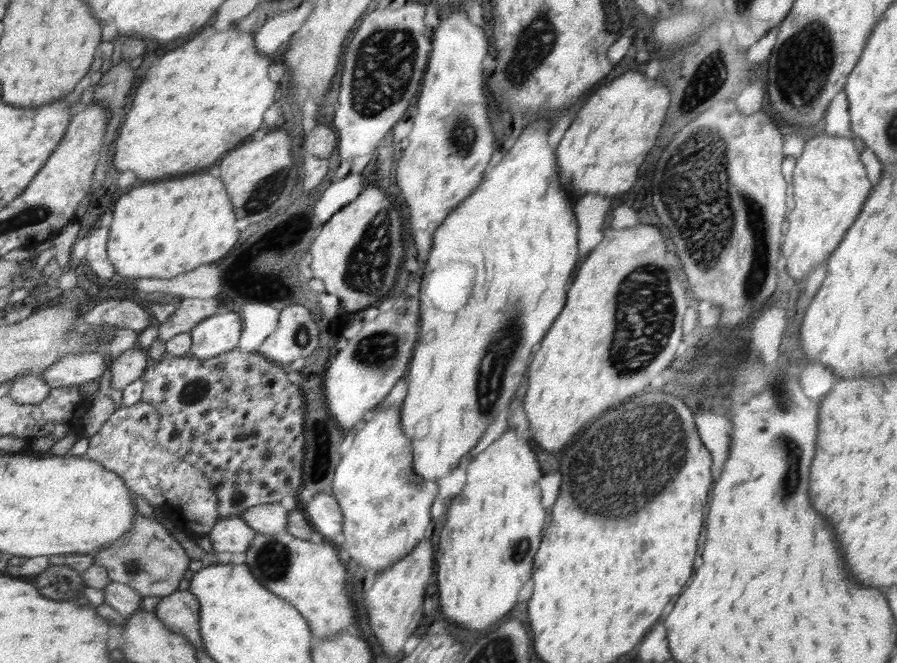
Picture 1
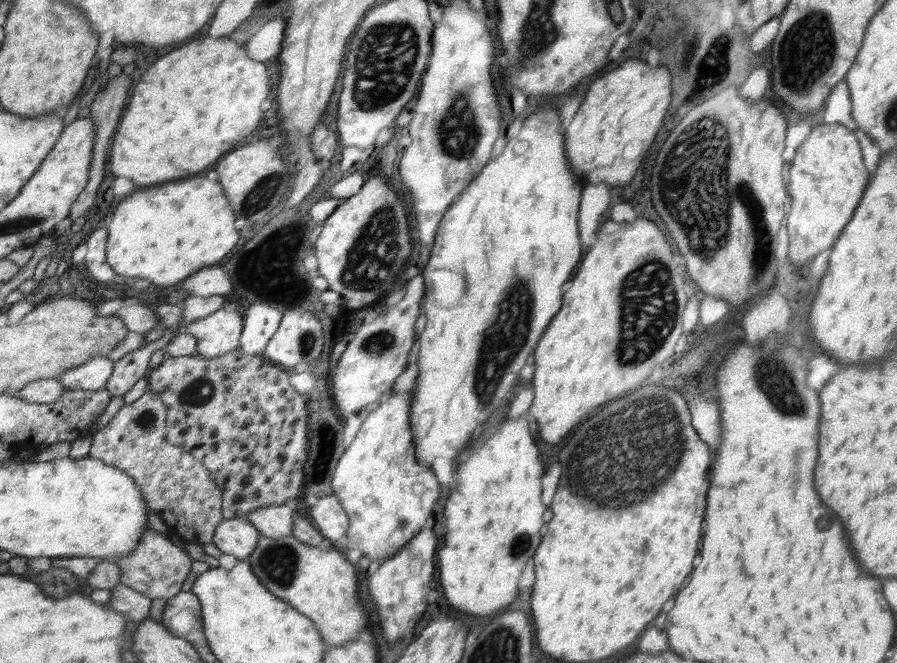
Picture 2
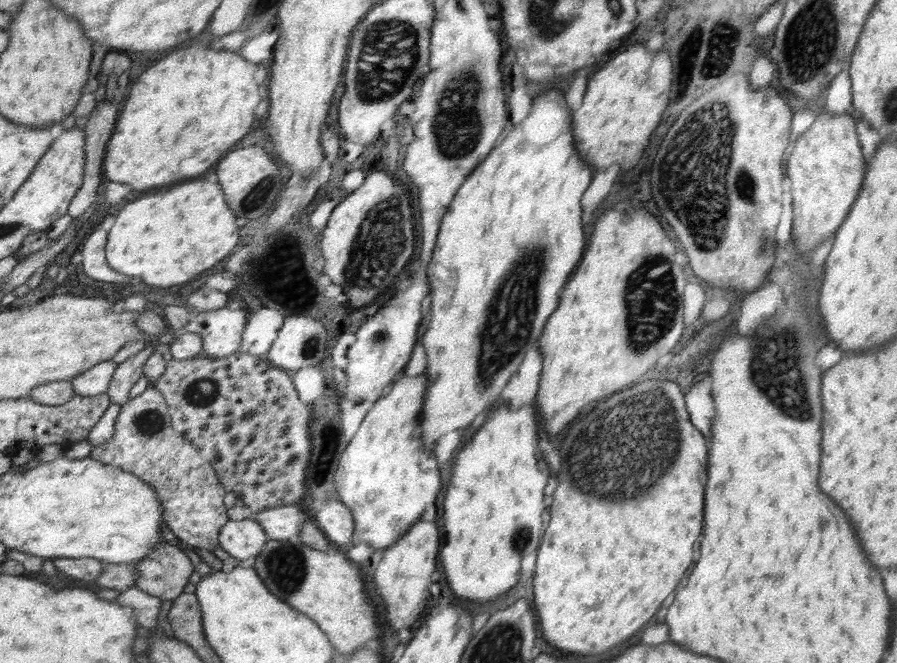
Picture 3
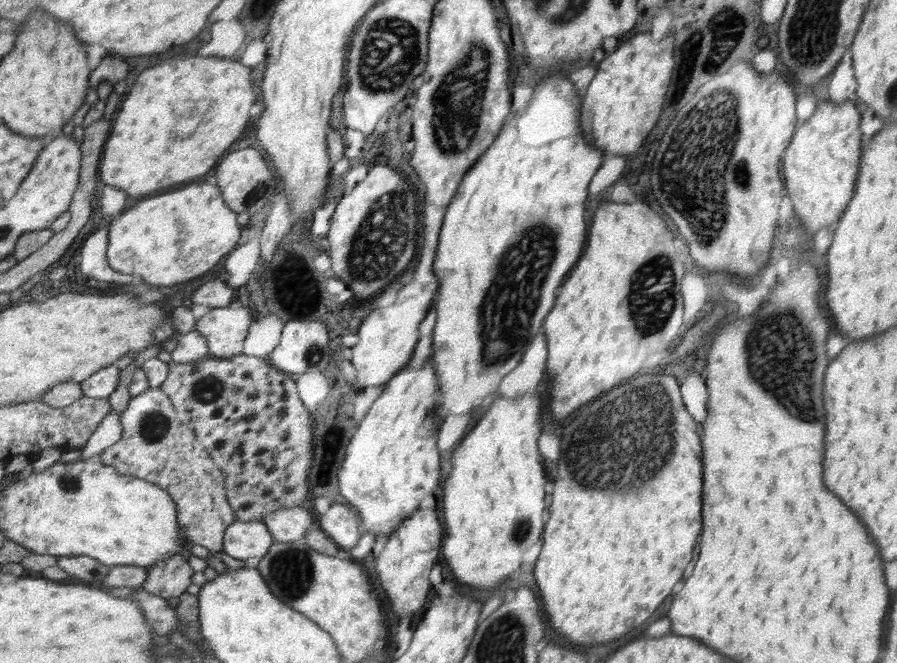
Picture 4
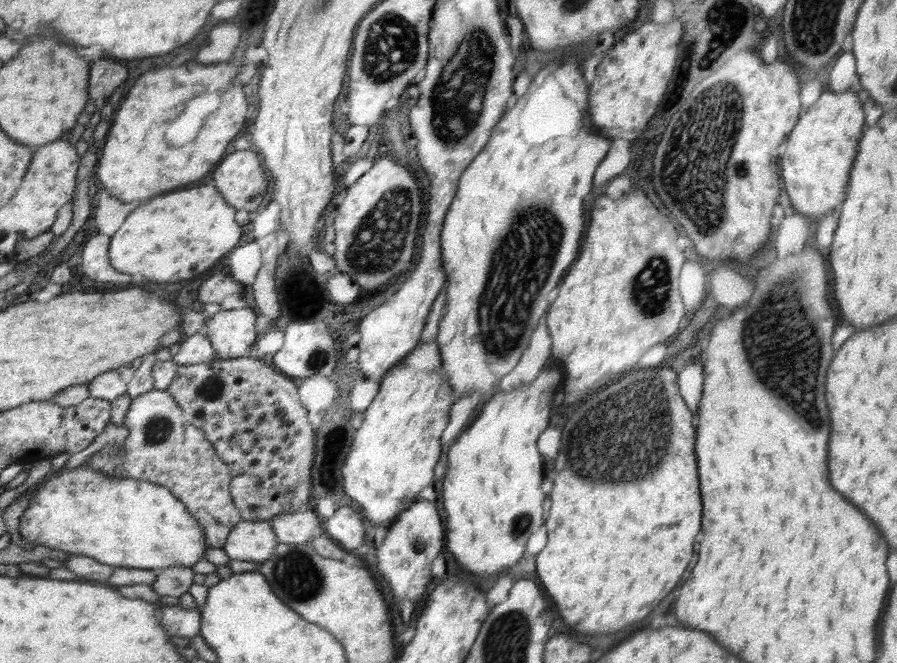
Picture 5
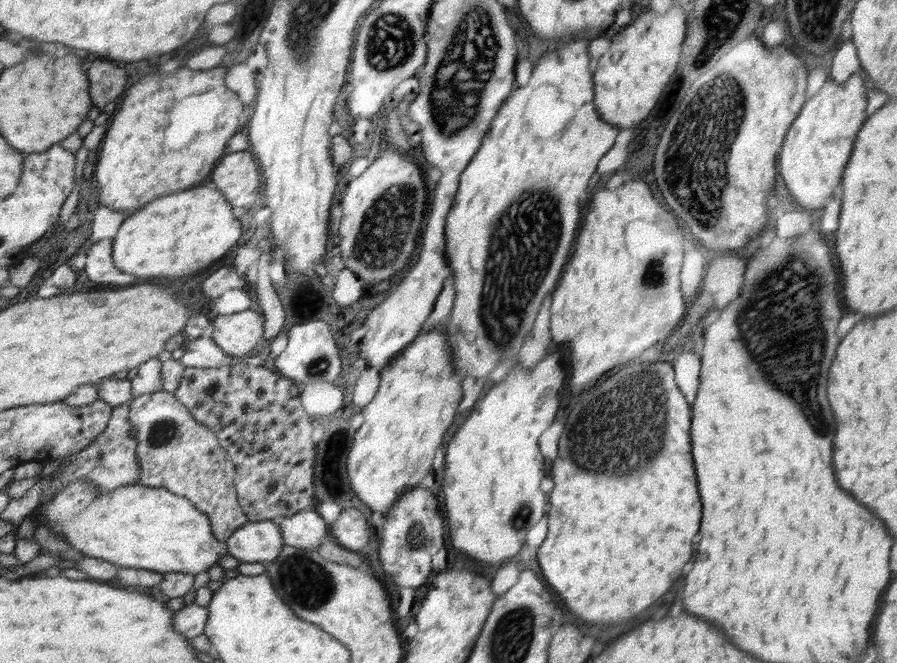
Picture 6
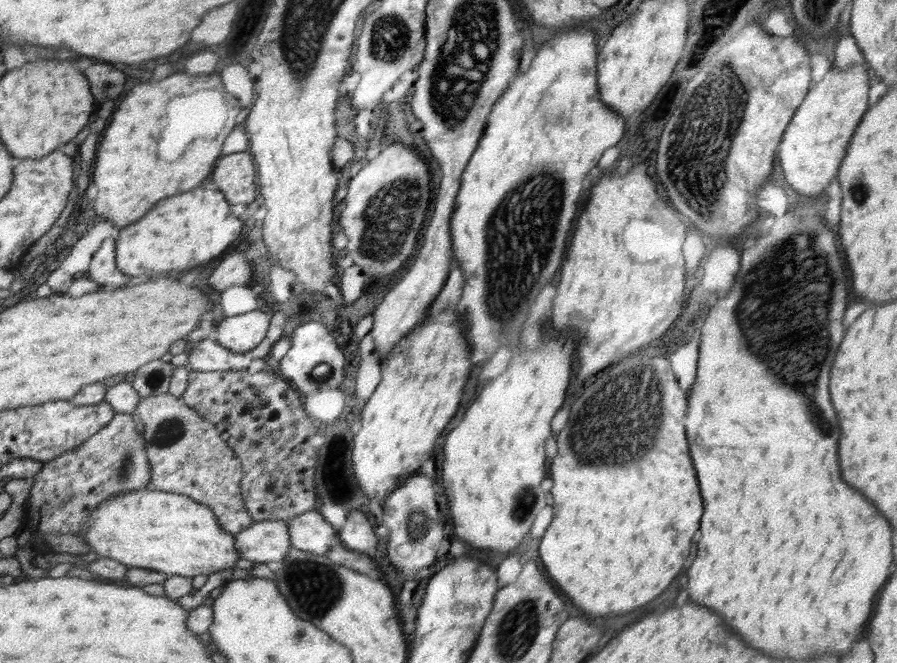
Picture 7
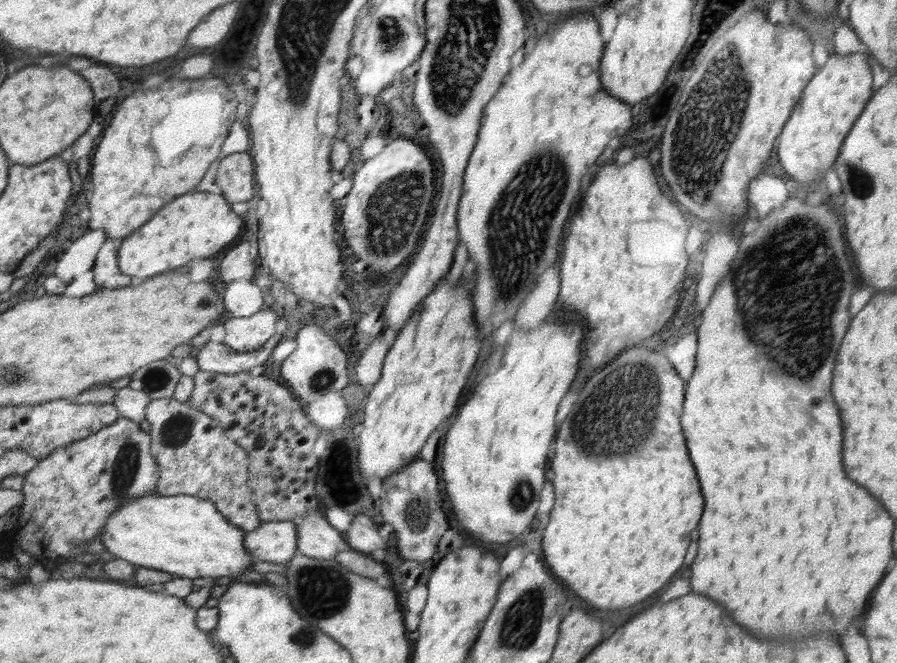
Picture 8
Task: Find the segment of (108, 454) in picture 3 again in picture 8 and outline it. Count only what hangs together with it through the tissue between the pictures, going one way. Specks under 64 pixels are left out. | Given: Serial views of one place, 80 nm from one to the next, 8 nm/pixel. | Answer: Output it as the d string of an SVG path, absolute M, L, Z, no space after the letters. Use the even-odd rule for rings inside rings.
M174 398L151 399L145 408L146 422L150 422L150 454L156 459L160 476L156 481L156 491L162 496L189 495L212 501L226 520L246 531L253 531L262 526L262 521L254 505L254 493L248 484L248 453L234 440L226 436L226 430L210 414L178 402Z

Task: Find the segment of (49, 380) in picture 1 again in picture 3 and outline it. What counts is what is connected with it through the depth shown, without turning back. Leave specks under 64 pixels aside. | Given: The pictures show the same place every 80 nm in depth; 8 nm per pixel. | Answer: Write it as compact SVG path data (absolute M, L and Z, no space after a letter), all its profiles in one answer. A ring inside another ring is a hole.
M110 359L86 369L85 373L79 374L77 377L71 378L69 381L72 383L74 392L87 397L107 393L117 365L117 362Z

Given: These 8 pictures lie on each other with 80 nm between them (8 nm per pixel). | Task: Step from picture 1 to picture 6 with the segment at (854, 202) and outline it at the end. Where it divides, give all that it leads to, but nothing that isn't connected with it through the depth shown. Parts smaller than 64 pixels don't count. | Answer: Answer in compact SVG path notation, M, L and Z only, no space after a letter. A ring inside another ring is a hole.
M858 71L844 84L836 84L833 78L828 77L818 93L808 98L800 109L779 152L778 166L789 193L794 196L794 200L798 200L800 206L808 208L814 215L826 206L834 189L840 186L840 178L852 154L856 135L867 119L868 84L865 77L862 71Z

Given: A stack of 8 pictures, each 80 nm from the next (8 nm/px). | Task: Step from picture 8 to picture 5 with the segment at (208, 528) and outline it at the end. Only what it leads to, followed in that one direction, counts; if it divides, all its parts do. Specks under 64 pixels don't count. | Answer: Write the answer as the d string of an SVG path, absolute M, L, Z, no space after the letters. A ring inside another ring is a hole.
M78 466L72 469L60 469L59 471L51 470L48 474L54 472L53 477L50 477L47 482L40 483L34 494L34 498L30 500L28 508L24 510L22 517L20 518L20 524L18 524L18 534L24 539L33 542L36 545L48 546L52 550L63 550L72 555L90 556L96 561L102 564L108 564L110 566L117 567L132 567L141 569L168 569L169 566L183 566L192 567L197 562L206 560L205 550L209 548L206 543L204 527L198 523L198 520L194 519L194 516L189 513L188 508L182 503L182 500L178 499L172 492L168 491L165 486L160 486L148 481L134 480L129 476L126 479L119 481L107 477L103 472L97 471L92 467Z

